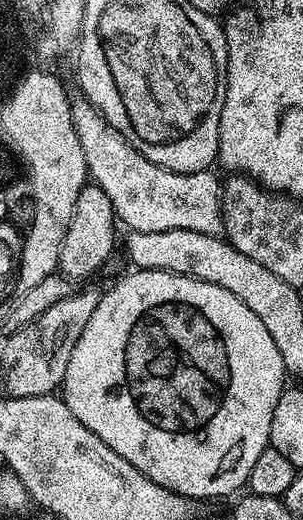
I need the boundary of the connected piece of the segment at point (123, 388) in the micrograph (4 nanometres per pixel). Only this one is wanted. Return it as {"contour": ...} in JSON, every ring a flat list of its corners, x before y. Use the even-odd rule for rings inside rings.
{"contour":[[136,269,129,277,122,278,113,289,103,290,98,307,94,307,94,315,90,315,90,323,86,323,86,331,82,331,82,339,78,339,74,352,70,354,62,398,90,431,154,483,180,496,201,499,228,497,235,489,243,490,247,486,250,470,258,460,258,455,269,448,270,419,274,419,274,406,278,404,284,388,286,374,282,351,278,351,274,339,270,339,270,331,266,331,262,319,258,319,258,315,254,315,254,311,250,311,250,307,246,307,238,295,230,295,226,287,199,281,197,277,169,273,166,269]]}

